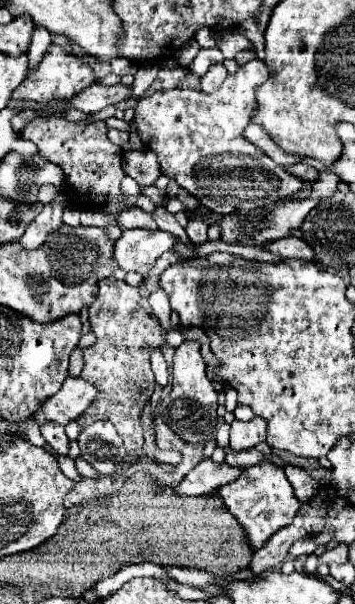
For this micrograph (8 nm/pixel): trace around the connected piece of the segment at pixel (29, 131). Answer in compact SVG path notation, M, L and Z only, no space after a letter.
M37 118L21 130L21 136L35 142L39 154L65 172L65 192L75 204L95 206L109 200L121 200L120 185L126 176L122 168L123 150L107 138L105 122L73 124L65 118Z

